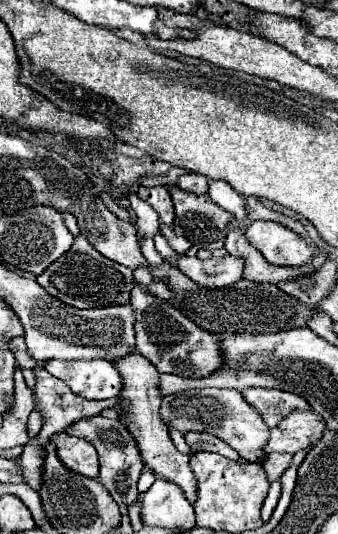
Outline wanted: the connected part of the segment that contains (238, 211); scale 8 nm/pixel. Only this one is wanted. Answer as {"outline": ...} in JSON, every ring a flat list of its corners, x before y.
{"outline":[[210,180,210,190,208,196,212,198,212,202,216,202,220,208,224,208,226,212,230,212,238,222,240,220,248,220,248,210,246,210,246,198,236,194,228,182,220,182,220,180]]}

